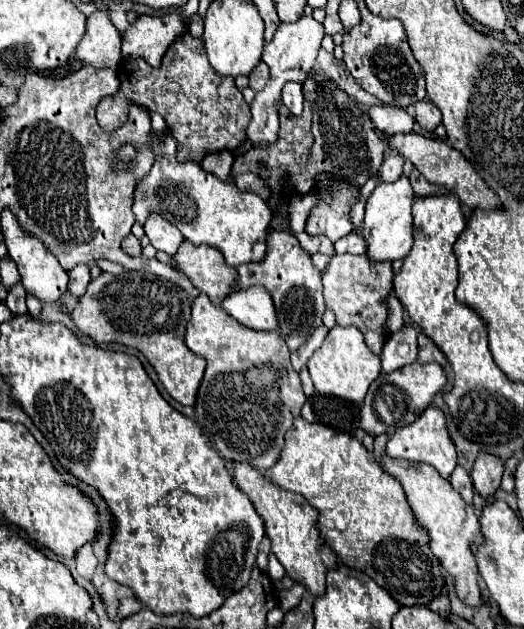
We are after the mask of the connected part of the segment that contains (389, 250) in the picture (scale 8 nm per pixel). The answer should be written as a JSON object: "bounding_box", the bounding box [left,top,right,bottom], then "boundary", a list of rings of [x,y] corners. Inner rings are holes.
{"bounding_box":[363,175,413,263],"boundary":[[[403,175],[399,183],[379,183],[365,205],[365,223],[363,223],[363,239],[367,241],[367,257],[373,263],[383,261],[397,261],[405,259],[405,255],[411,251],[413,245],[413,217],[411,217],[411,205],[413,205],[413,189],[409,185],[409,179]]]}

